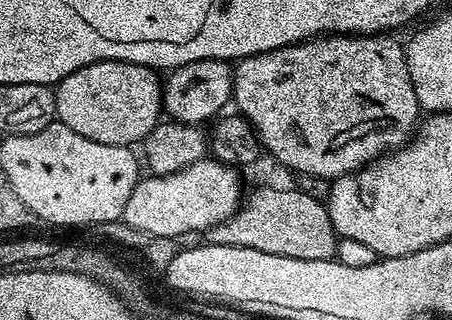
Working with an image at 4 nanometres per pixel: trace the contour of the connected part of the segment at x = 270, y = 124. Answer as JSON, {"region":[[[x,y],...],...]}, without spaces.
{"region":[[[390,33],[380,35],[320,35],[316,39],[304,39],[301,43],[293,43],[280,49],[272,49],[268,53],[256,53],[247,59],[238,59],[234,68],[233,106],[237,114],[243,115],[254,126],[258,141],[262,144],[265,154],[271,155],[278,163],[299,171],[302,175],[315,175],[318,179],[333,181],[342,175],[348,175],[367,167],[375,159],[398,150],[410,142],[419,122],[420,108],[416,101],[416,89],[412,89],[412,77],[408,77],[408,61],[406,48],[401,42],[394,40]]]}

